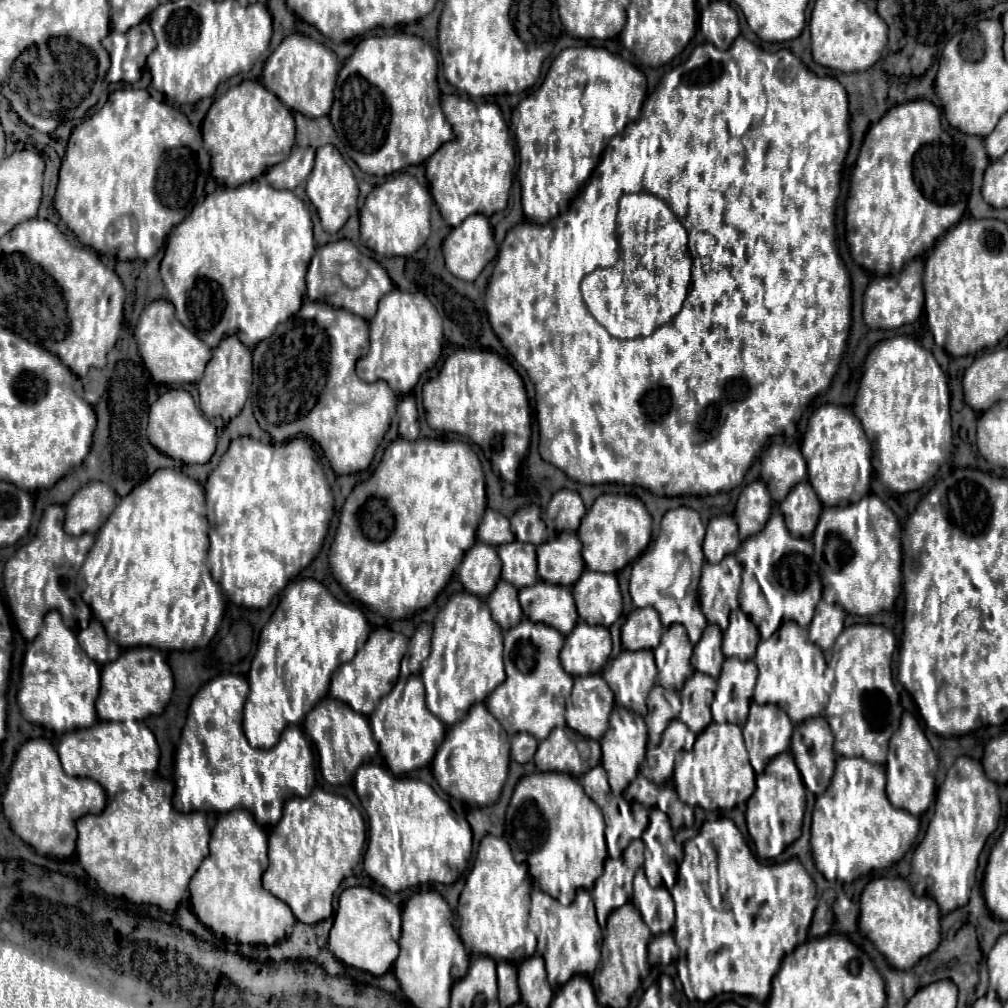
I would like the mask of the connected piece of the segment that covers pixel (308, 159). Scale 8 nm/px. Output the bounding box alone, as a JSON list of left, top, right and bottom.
[265,146,315,190]

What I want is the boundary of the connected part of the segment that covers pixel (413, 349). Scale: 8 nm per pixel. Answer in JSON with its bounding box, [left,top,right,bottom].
[356,288,443,394]

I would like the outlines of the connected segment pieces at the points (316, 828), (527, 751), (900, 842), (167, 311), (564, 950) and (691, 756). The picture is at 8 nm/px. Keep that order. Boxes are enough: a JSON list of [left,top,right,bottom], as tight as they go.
[[263,788,367,924],[511,734,537,762],[811,758,919,882],[135,300,211,384],[536,890,601,990],[673,724,756,810]]

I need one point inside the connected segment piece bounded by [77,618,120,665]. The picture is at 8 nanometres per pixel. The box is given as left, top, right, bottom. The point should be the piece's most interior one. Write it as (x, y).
(93, 640)

